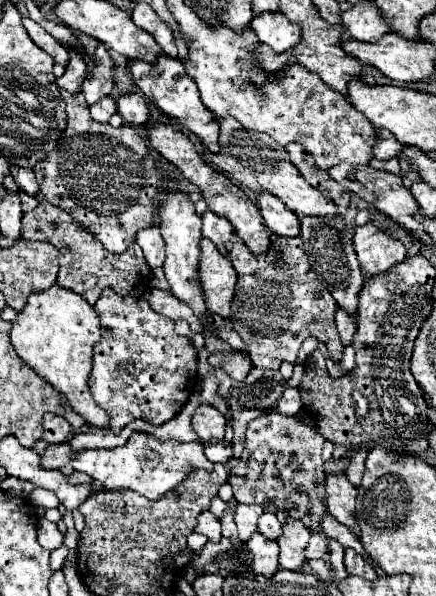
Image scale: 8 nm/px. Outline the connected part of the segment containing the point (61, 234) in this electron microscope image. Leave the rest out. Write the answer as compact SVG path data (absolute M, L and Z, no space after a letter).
M40 202L32 212L26 212L22 216L22 238L46 240L60 250L60 270L58 270L60 286L78 292L92 306L96 304L104 288L112 288L116 294L122 296L138 296L138 298L144 296L144 292L150 288L150 266L146 264L138 244L130 246L130 250L122 254L110 254L108 250L102 250L98 242L94 242L94 236L86 234L84 230L78 230L78 226L74 226L72 218L64 210L56 208L56 222L54 222L54 216L48 208L50 208L48 202Z

